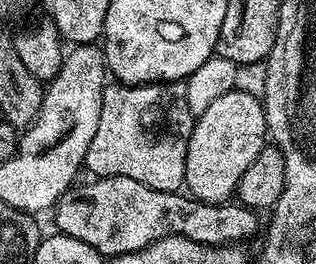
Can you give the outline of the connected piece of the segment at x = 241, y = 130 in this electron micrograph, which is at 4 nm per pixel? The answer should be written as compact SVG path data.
M235 89L214 100L214 104L210 104L210 108L199 114L192 124L184 173L187 193L200 202L229 201L236 193L238 180L242 180L242 172L254 164L268 137L264 104L257 95Z

